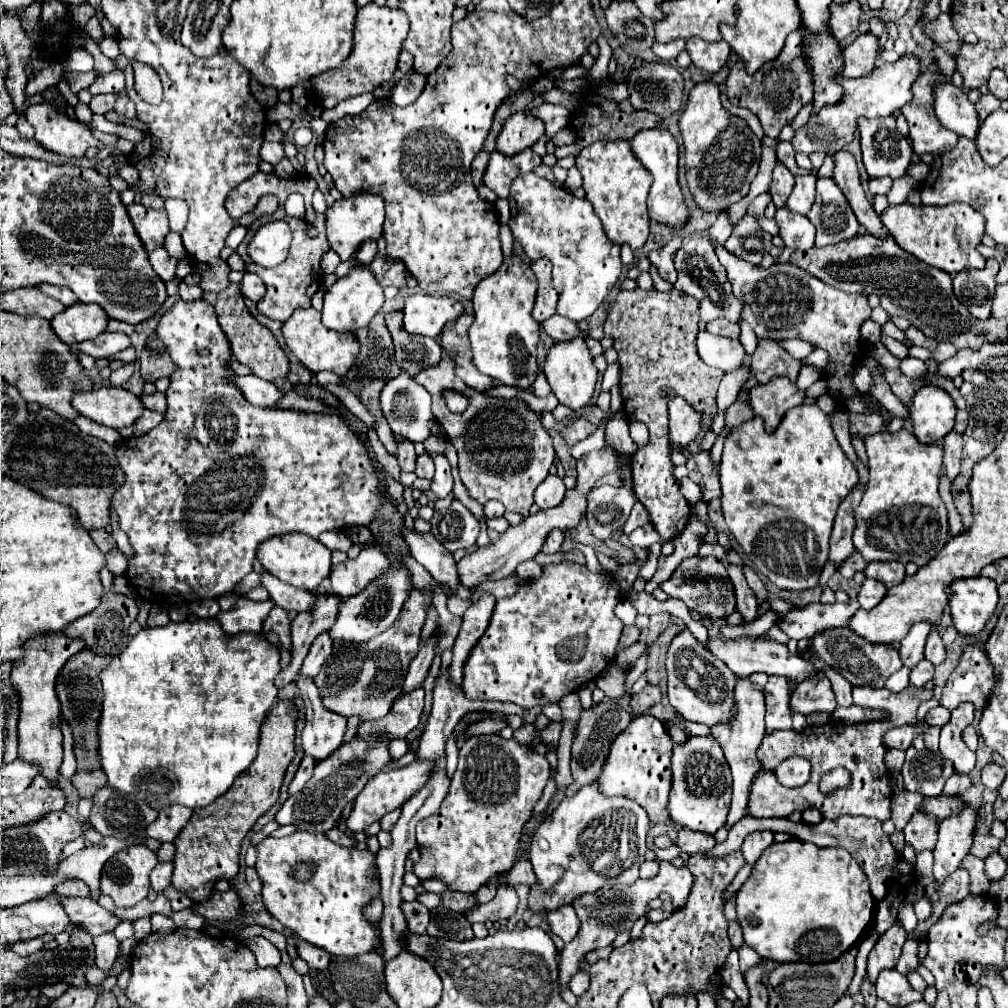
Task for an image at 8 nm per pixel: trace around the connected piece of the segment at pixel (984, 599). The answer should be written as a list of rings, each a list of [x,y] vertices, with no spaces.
[[[990,578],[956,580],[950,594],[950,610],[954,628],[960,636],[976,636],[988,618],[996,612],[998,588]]]

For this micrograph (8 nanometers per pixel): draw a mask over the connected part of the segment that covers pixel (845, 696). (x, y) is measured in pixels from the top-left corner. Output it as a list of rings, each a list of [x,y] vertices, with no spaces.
[[[826,666],[824,672],[826,672],[826,678],[832,682],[832,690],[836,694],[836,702],[840,706],[852,706],[854,704],[852,702],[852,684],[846,678],[838,676],[838,672],[834,672],[834,668],[830,668],[830,666]]]

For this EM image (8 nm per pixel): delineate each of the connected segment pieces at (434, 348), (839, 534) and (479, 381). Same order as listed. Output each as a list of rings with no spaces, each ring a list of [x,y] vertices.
[[[400,312],[386,314],[386,326],[392,334],[394,348],[396,348],[394,360],[410,376],[416,376],[420,370],[436,366],[440,362],[442,350],[434,342],[434,338],[426,338],[426,336],[418,338],[418,336],[408,334],[402,326],[402,314]]]
[[[856,484],[838,508],[836,522],[832,528],[832,538],[830,538],[830,560],[836,566],[840,566],[842,560],[846,560],[846,556],[850,556],[854,552],[854,546],[852,546],[852,532],[854,532],[852,510],[860,504],[862,494],[864,494],[864,486]]]
[[[472,314],[458,316],[456,320],[446,324],[442,334],[438,336],[438,342],[452,358],[456,376],[462,378],[466,386],[484,392],[484,390],[492,388],[492,380],[488,376],[482,376],[472,364],[472,352],[470,352],[470,344],[468,344],[468,328],[472,322],[474,322]]]

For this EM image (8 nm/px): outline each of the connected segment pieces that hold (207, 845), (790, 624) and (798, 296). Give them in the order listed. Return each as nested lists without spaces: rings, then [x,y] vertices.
[[[276,702],[262,724],[256,760],[246,772],[242,772],[242,776],[238,776],[238,780],[234,780],[234,788],[214,800],[210,808],[196,808],[186,828],[182,828],[182,832],[176,836],[172,886],[190,896],[194,902],[206,900],[206,896],[210,896],[214,890],[214,880],[232,880],[238,874],[238,854],[242,840],[252,830],[254,822],[276,804],[284,772],[296,756],[296,720],[298,708],[292,702]]]
[[[856,600],[850,602],[836,602],[836,604],[808,604],[796,608],[778,622],[780,630],[794,640],[802,640],[814,636],[814,632],[822,632],[822,628],[838,628],[848,626],[854,612],[860,608]]]
[[[714,246],[718,260],[728,272],[734,296],[742,302],[742,320],[746,320],[758,338],[788,340],[800,338],[806,342],[824,348],[830,354],[830,364],[824,370],[828,380],[828,390],[834,396],[838,408],[846,406],[846,400],[858,390],[852,386],[852,376],[858,362],[864,356],[860,326],[870,316],[872,308],[866,294],[848,294],[844,290],[832,288],[818,280],[816,276],[806,274],[794,264],[776,262],[770,268],[760,268],[752,262],[746,262],[730,254],[724,246]]]

